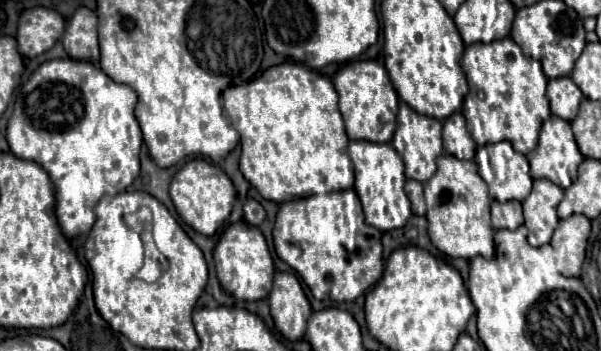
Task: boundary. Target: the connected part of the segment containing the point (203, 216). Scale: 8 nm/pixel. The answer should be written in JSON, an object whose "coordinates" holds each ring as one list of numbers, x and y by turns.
{"coordinates":[[193,159,189,163,183,165,181,171,177,171,177,175,171,181,171,199,173,205,179,213,179,217,197,233,201,235,215,235,217,229,225,223,225,219,229,217,231,209,233,209,233,201,235,201,235,187,231,183,231,179,213,163,205,161,205,159]]}

